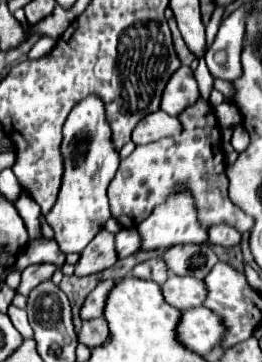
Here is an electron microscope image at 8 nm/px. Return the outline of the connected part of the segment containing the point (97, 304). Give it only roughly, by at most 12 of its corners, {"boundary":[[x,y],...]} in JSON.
{"boundary":[[113,281],[91,291],[79,311],[81,321],[103,317],[105,297]]}

